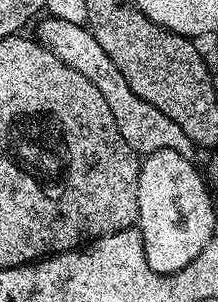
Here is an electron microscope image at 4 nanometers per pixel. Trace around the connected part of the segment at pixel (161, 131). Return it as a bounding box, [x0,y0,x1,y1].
[34,16,193,156]

